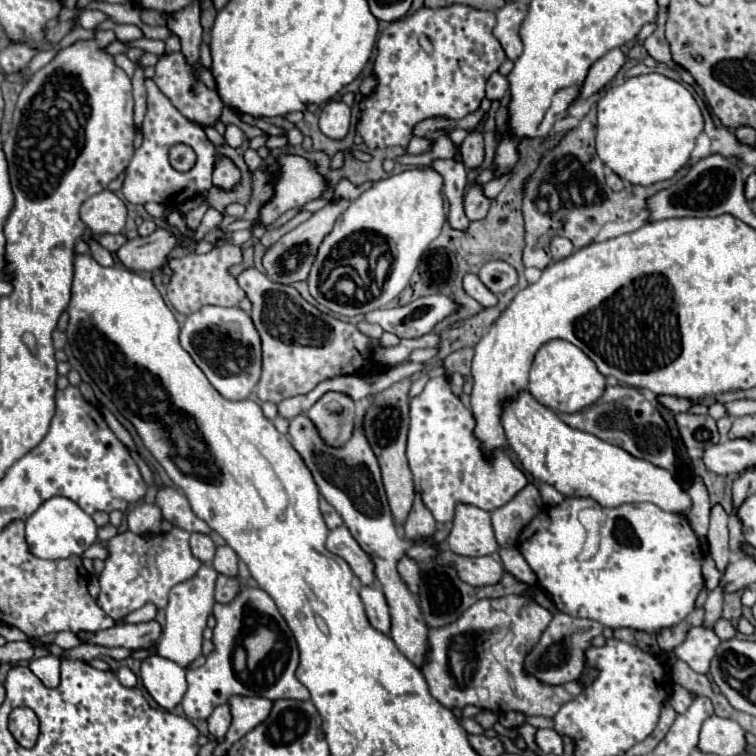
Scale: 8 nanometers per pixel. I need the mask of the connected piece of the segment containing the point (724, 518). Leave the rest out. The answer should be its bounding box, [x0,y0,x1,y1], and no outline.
[706,505,730,571]

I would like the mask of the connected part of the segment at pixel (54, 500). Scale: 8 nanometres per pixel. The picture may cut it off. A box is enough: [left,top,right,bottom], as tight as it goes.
[26,497,98,559]

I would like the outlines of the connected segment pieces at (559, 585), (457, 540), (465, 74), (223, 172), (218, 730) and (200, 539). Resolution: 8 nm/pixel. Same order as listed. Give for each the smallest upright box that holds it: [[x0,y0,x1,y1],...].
[[518,497,704,633],[448,503,498,557],[356,5,506,149],[212,157,242,191],[208,705,232,739],[190,533,214,563]]

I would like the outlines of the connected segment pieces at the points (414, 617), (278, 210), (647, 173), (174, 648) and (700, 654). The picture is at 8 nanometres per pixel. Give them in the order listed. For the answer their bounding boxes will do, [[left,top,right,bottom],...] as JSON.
[[288,415,428,667],[258,155,326,223],[596,73,704,185],[156,565,218,667],[678,627,720,673]]

